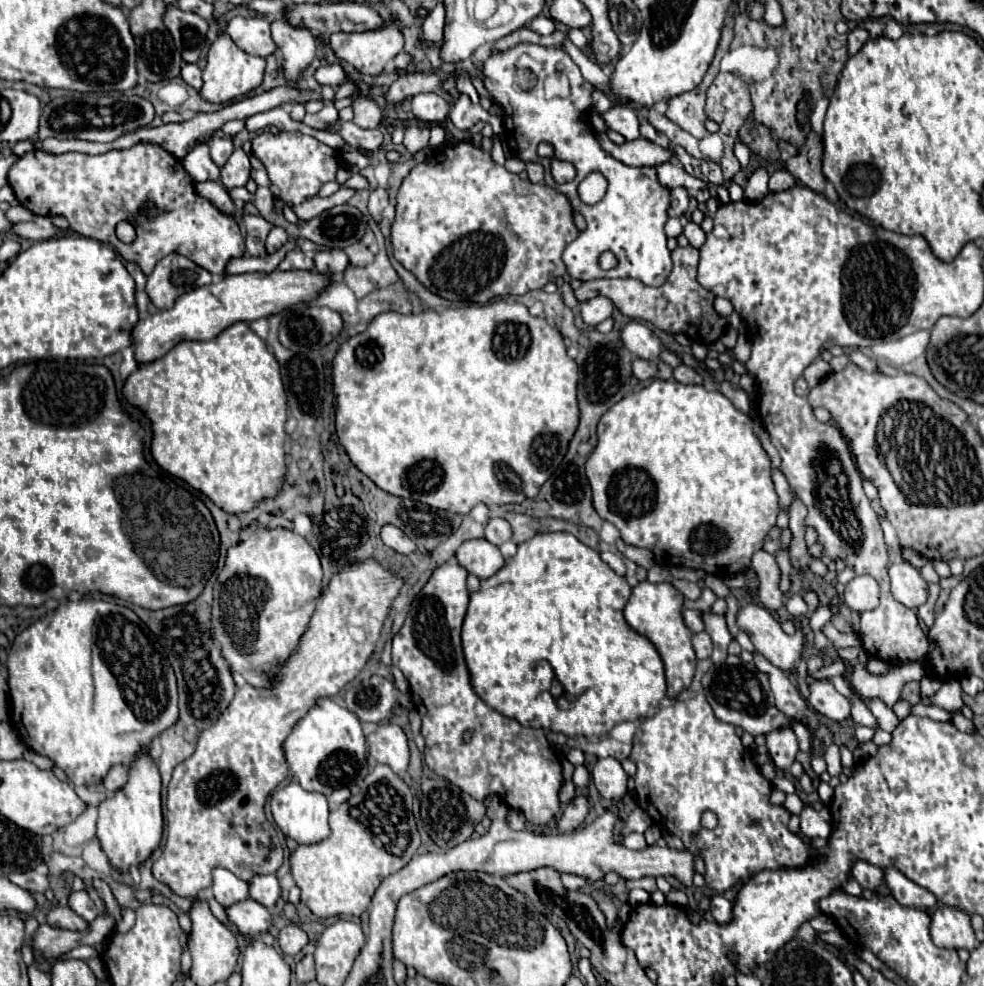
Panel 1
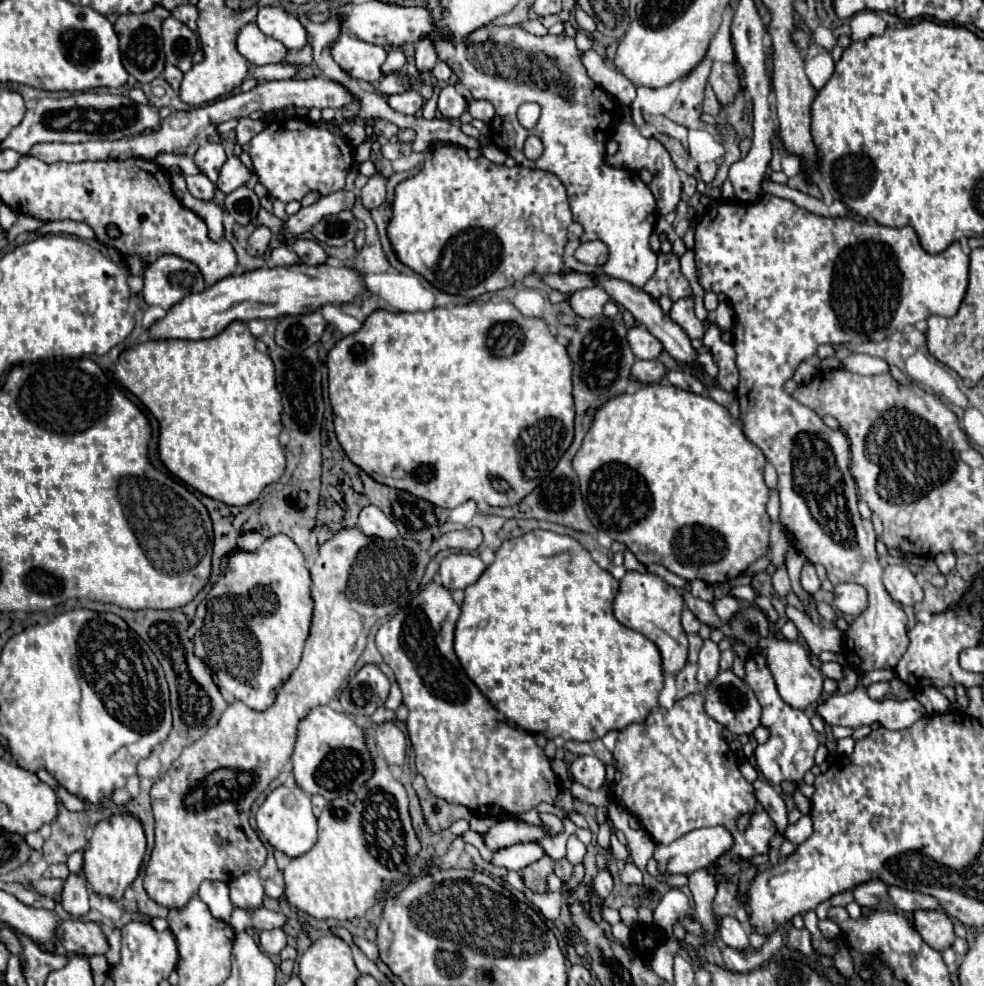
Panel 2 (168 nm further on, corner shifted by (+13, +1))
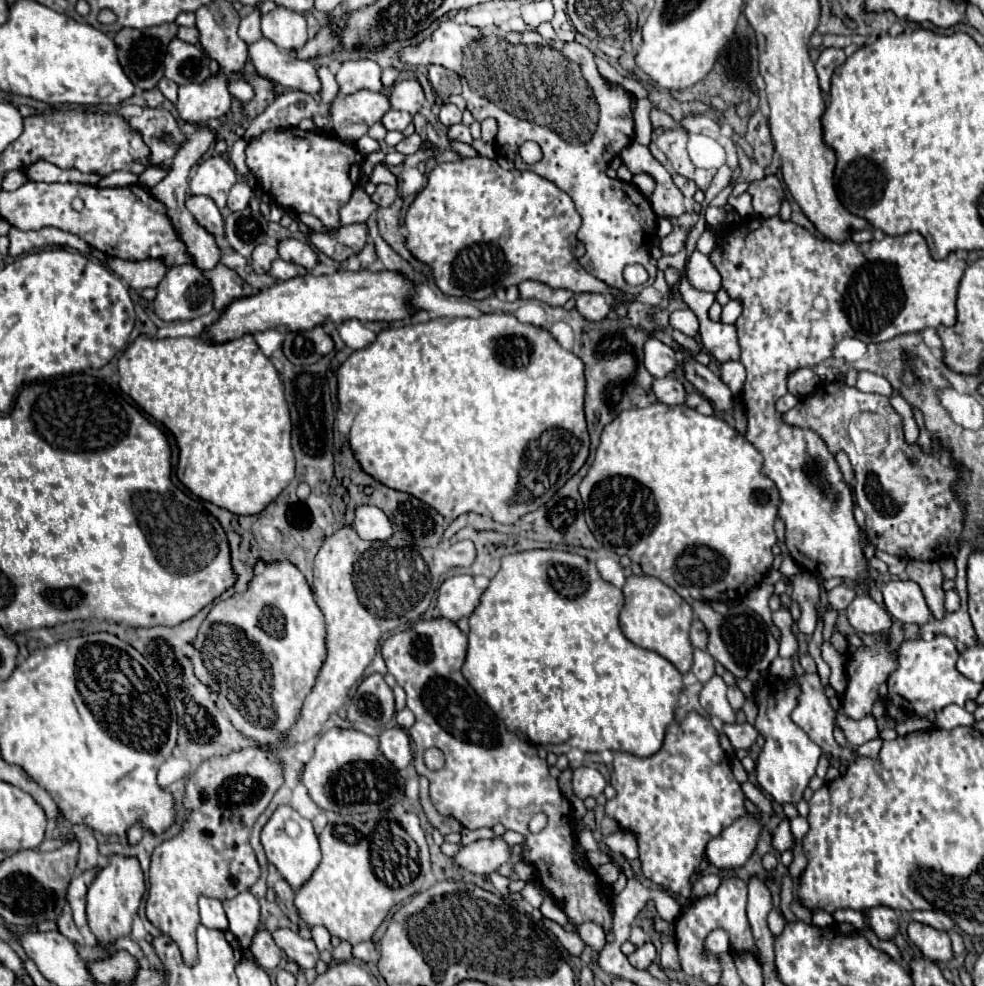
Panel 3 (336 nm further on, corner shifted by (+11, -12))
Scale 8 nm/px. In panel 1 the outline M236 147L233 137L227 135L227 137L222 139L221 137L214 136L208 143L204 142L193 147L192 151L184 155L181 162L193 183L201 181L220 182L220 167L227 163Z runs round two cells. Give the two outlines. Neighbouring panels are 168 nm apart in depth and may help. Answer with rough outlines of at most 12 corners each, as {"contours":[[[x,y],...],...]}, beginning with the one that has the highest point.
{"contours":[[[214,136],[207,144],[210,157],[223,167],[237,147],[233,137]],[[201,143],[181,161],[192,182],[220,182],[220,167]]]}

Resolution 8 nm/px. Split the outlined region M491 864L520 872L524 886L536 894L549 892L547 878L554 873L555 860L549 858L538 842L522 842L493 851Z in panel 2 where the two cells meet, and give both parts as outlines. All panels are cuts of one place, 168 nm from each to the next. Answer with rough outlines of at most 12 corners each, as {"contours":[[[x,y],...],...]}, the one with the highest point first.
{"contours":[[[538,842],[493,851],[491,864],[518,872],[546,855]],[[546,855],[519,872],[536,894],[549,892],[547,878],[555,860]]]}

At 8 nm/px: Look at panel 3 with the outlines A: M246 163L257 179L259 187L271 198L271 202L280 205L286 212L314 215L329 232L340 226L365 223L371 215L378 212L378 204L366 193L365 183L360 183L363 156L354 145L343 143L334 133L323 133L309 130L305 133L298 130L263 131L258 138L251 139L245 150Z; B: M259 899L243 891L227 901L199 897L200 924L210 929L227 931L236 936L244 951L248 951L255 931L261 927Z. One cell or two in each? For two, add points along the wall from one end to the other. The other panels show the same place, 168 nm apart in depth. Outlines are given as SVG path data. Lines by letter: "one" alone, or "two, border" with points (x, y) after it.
A: two, border (359, 182), (347, 203), (338, 212), (341, 225)
B: two, border (223, 902), (222, 909), (227, 920), (228, 929)

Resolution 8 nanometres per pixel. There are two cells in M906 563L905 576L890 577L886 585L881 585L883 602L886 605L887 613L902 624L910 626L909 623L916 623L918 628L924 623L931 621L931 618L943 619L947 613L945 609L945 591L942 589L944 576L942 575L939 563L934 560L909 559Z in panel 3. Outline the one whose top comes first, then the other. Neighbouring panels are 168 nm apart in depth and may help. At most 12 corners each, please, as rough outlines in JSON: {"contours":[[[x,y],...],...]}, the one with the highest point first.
{"contours":[[[909,559],[905,577],[920,585],[930,612],[941,620],[944,576],[934,560]],[[905,576],[880,589],[887,613],[916,628],[932,612],[918,583]]]}

